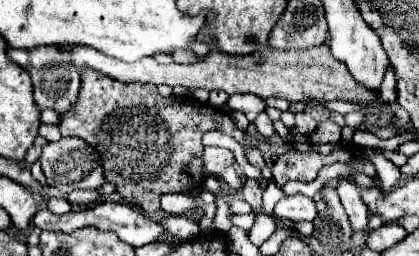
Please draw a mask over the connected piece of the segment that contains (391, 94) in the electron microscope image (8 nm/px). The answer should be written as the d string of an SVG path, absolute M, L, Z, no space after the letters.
M389 65L387 67L387 73L383 77L383 83L381 83L381 97L389 103L393 103L397 99L397 83L395 83L395 75L393 75L393 67Z

